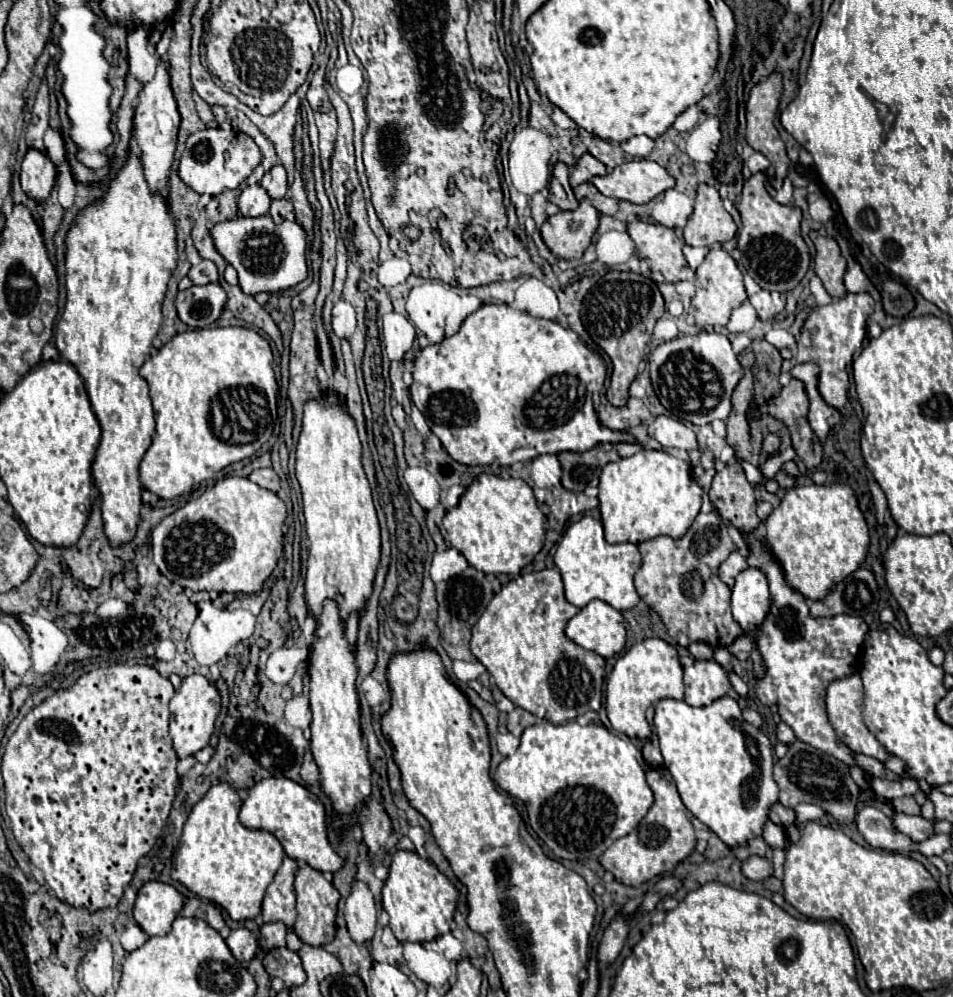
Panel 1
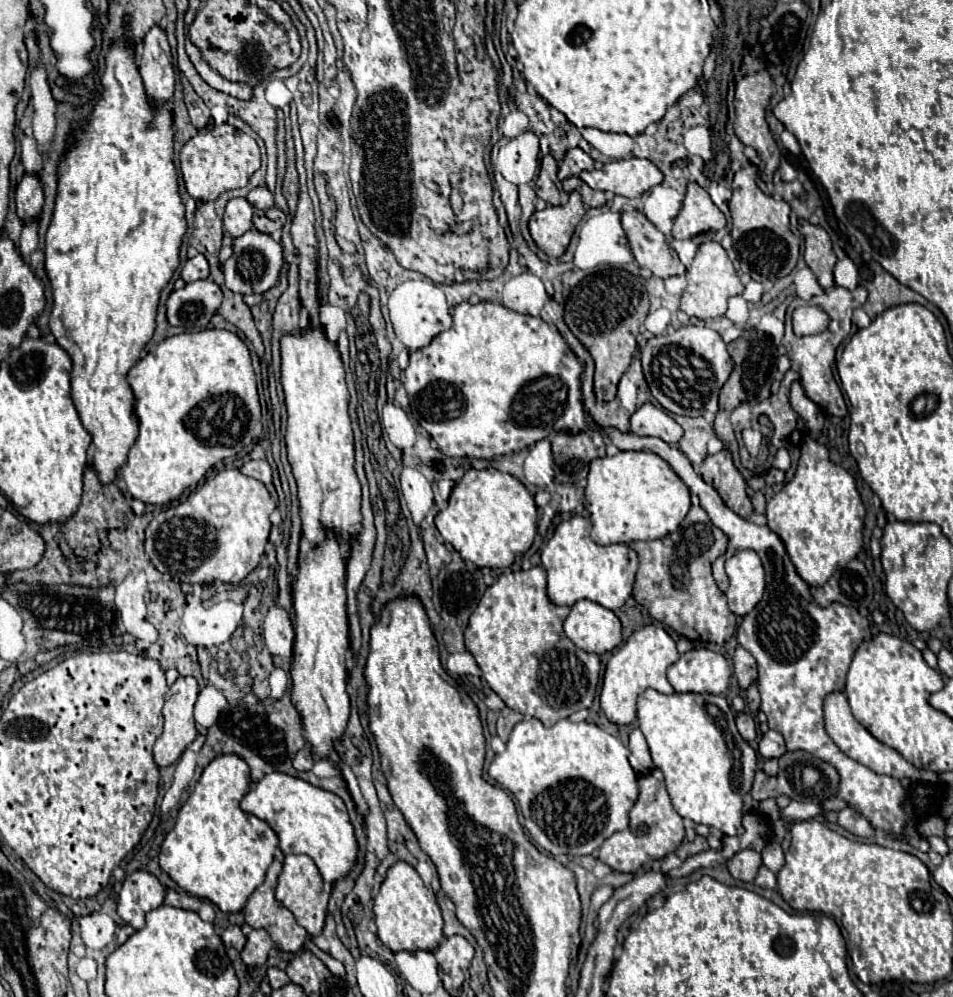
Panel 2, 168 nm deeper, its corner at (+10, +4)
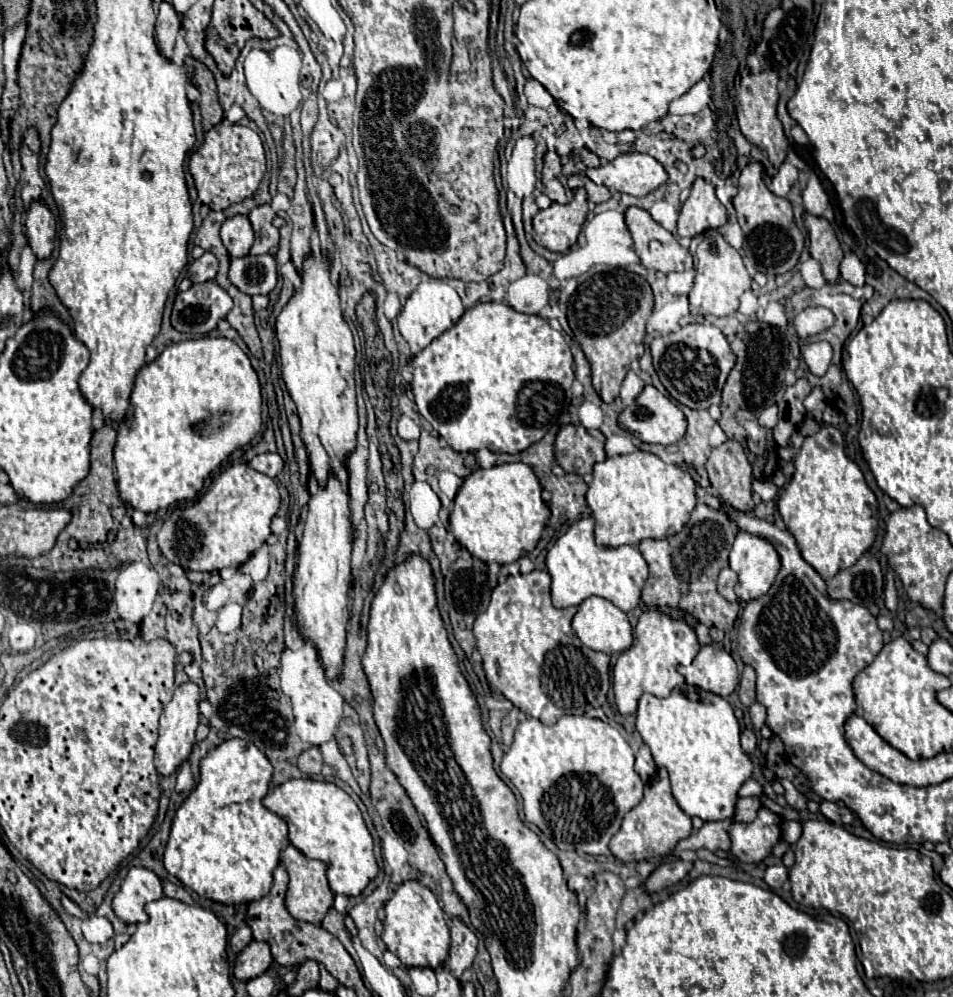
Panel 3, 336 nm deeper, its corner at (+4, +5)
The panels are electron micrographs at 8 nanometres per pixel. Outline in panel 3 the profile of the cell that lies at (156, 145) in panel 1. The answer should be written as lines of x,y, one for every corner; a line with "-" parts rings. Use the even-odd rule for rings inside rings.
161,1
157,23
155,23
155,41
161,55
167,59
173,57
173,47
179,29
181,29
181,17
175,13
175,9
169,3

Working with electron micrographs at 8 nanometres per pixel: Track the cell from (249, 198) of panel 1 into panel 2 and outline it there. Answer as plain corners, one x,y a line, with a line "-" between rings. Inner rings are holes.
233,198
223,214
225,236
235,240
243,236
247,230
251,230
253,228
251,216
253,216
253,206
245,198

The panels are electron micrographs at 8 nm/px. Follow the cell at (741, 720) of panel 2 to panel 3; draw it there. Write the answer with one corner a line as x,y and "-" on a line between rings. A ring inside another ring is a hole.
745,729
741,733
741,747
747,755
753,755
755,747
757,747
757,737
755,737
755,731
753,729

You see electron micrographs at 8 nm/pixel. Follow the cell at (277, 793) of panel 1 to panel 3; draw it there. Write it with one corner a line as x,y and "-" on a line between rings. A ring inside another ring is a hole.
291,779
291,781
285,781
283,785
277,785
275,789
271,789
267,793
267,797
263,799
263,805
287,823
289,841
293,847
297,847
305,857
319,859
327,865
327,879
329,879
329,887
333,893
359,895
367,887
367,883
371,879
375,879
379,869
377,869
377,863
373,857
371,833
365,827
365,821
361,817
357,803
337,785
327,783
327,781
315,781
315,779

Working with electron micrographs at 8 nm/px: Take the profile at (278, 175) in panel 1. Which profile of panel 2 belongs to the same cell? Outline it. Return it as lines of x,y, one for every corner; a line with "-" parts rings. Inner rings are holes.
257,186
247,194
247,202
257,210
267,210
273,206
273,194
267,190
267,186

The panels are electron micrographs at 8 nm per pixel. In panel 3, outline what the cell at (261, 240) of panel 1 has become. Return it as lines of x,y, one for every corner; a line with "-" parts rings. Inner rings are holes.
271,253
233,259
229,281
247,295
269,295
277,283
277,261

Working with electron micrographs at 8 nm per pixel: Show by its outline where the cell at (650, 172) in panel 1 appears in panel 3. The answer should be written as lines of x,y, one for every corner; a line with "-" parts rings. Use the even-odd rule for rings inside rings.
625,153
597,169
587,169
585,175
607,189
643,197
667,181
667,171
659,161
645,153

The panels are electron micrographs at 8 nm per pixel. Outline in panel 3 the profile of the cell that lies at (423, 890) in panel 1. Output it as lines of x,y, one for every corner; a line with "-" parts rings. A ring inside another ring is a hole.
403,881
393,897
385,903
385,919
381,939
389,951
393,951
405,967
431,967
437,969
445,963
449,955
449,927
439,907
437,897
431,889
423,887
419,881

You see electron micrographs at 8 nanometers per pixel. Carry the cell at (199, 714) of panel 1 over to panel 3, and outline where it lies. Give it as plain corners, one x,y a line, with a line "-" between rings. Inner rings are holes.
191,681
179,685
159,721
159,741
155,745
155,767
161,775
171,775
191,753
199,725
199,687

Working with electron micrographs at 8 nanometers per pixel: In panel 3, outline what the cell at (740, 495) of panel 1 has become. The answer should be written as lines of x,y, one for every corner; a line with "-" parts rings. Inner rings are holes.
737,441
715,447
705,465
709,481
725,503
737,511
751,511
751,465

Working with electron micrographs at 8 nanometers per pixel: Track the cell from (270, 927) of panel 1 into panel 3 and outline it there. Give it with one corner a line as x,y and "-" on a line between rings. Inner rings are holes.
251,941
251,945
247,945
247,949
243,949
243,953
239,953
237,957
237,965
235,965
235,977
241,981
249,981
261,973
265,973
271,965
273,957
271,957
271,949
265,941

